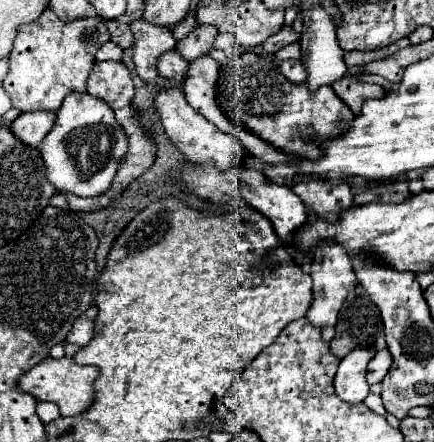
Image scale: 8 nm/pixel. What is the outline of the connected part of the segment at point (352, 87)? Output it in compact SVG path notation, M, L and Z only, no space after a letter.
M344 76L340 82L332 84L332 90L336 92L336 96L350 108L354 110L354 114L360 114L362 104L368 98L384 98L386 90L378 84L364 84L364 82L356 82L348 76Z

